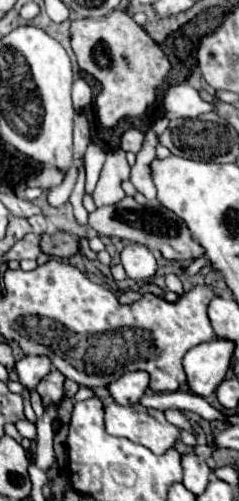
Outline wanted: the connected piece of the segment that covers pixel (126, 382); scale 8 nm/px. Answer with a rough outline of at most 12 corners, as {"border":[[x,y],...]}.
{"border":[[128,372],[108,384],[120,406],[136,404],[148,388],[146,372]]}

